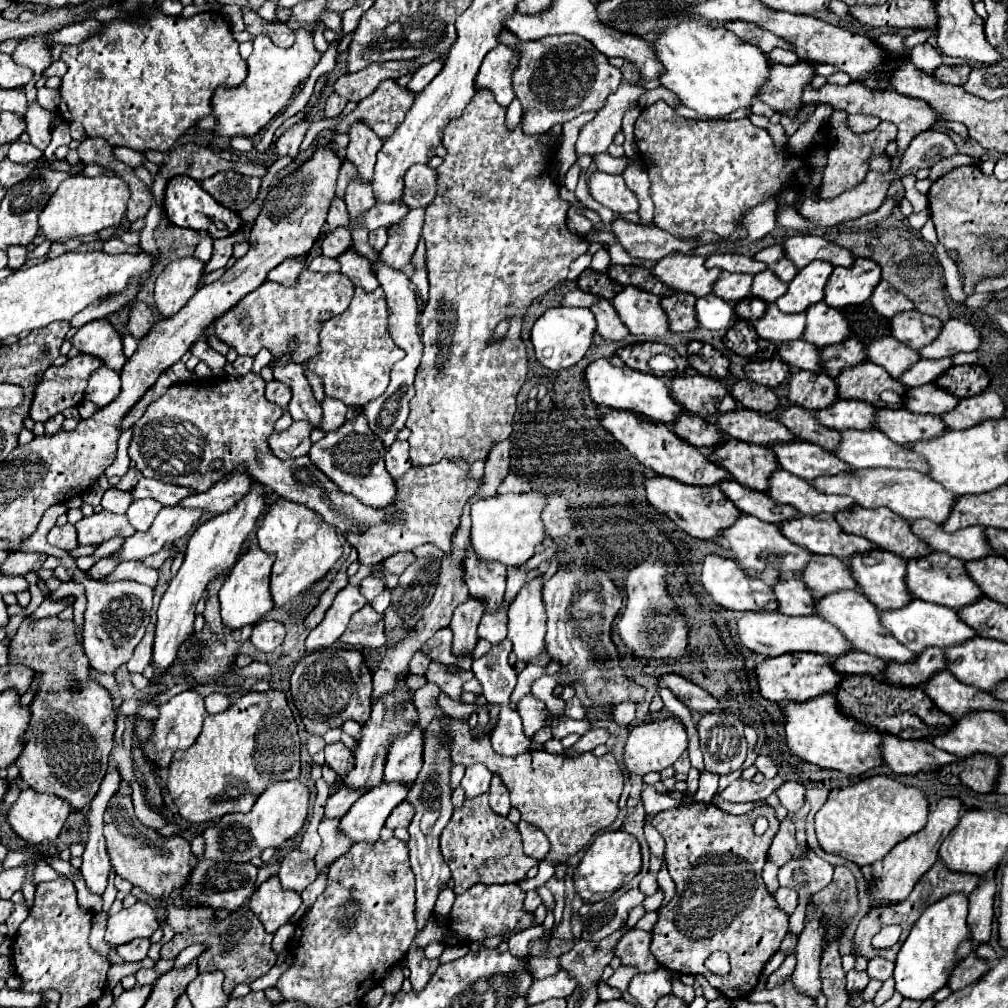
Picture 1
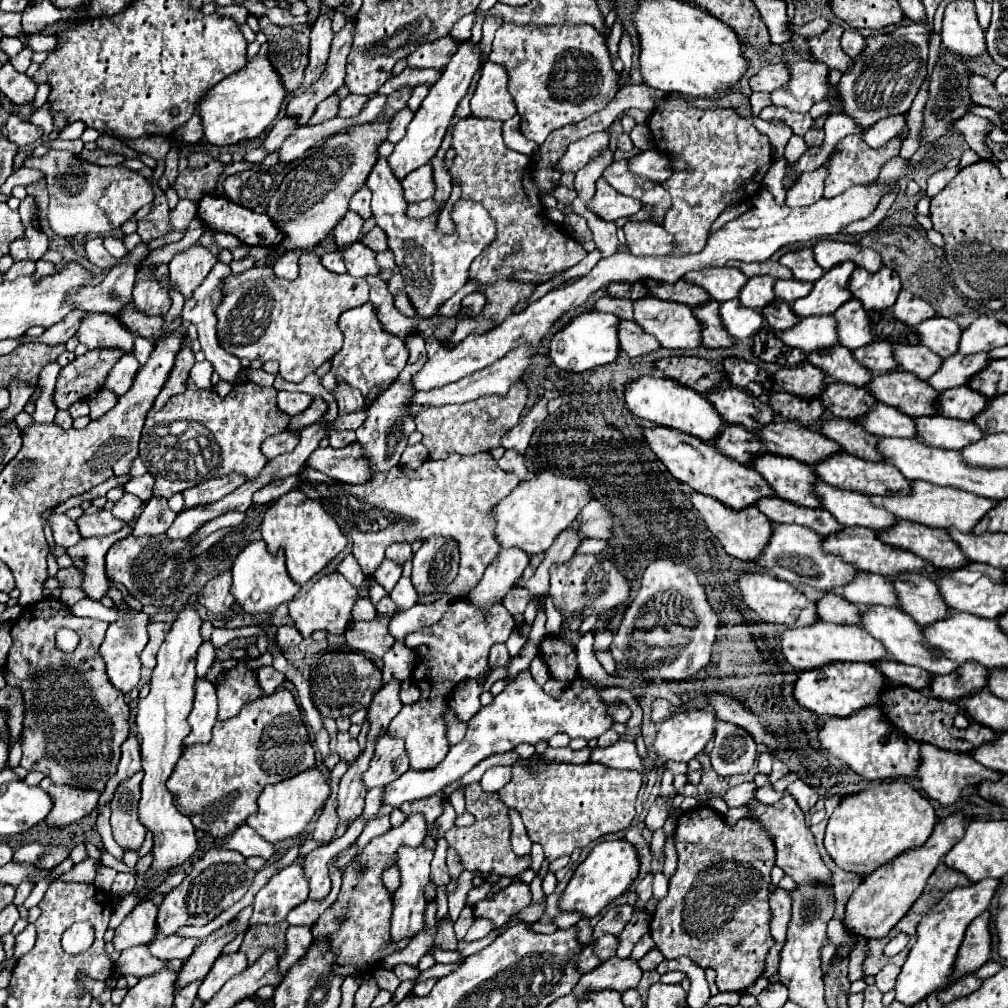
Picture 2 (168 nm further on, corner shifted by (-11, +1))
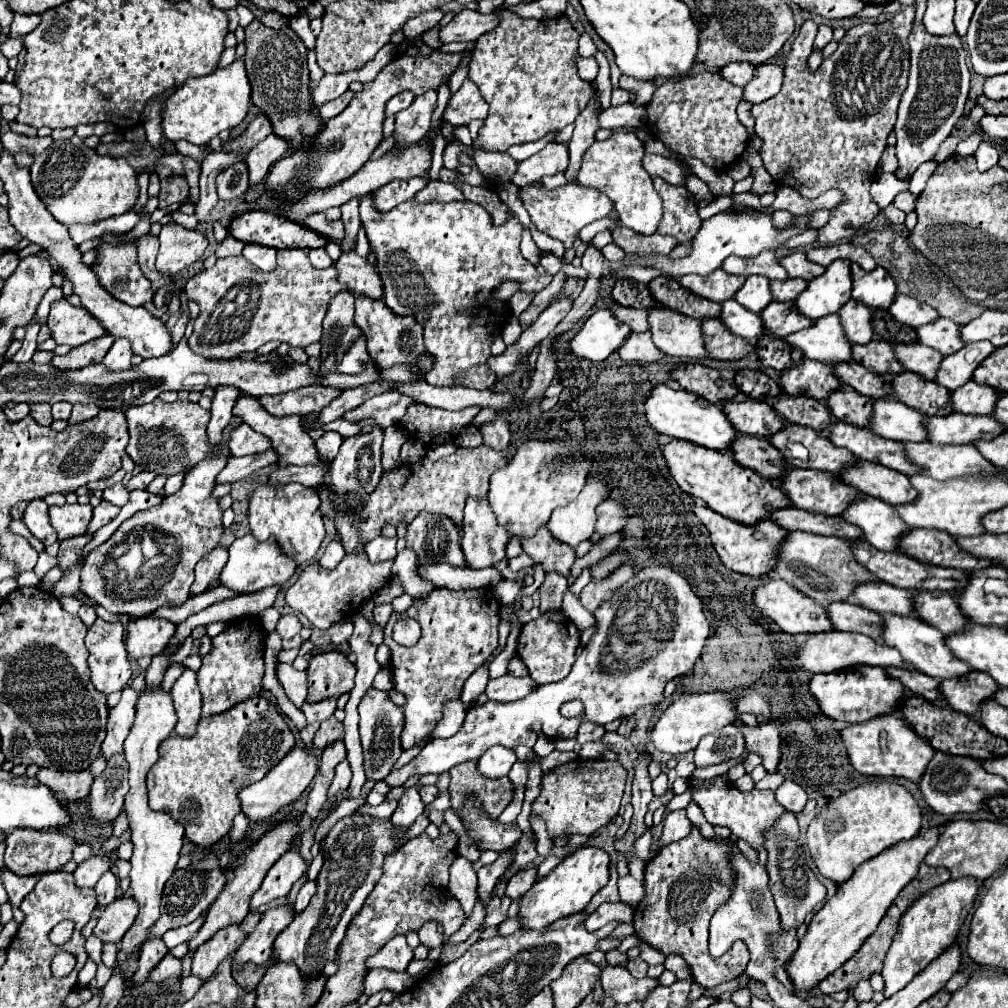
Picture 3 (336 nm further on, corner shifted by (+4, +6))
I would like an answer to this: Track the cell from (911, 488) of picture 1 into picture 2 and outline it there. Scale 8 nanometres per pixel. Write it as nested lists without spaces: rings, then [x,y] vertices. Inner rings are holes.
[[[913,483],[915,487],[915,495],[895,495],[895,499],[887,499],[887,497],[871,497],[871,501],[875,505],[883,505],[887,511],[891,511],[895,517],[899,519],[907,519],[913,523],[921,523],[927,527],[941,527],[941,529],[949,529],[955,527],[961,533],[971,533],[975,523],[979,523],[979,519],[983,519],[983,515],[987,515],[989,509],[995,507],[995,501],[975,495],[975,493],[967,493],[967,491],[959,491],[955,487],[939,487],[933,483]]]

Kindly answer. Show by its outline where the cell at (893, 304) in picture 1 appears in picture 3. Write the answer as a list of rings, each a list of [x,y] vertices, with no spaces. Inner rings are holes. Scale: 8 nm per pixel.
[[[896,294],[896,298],[892,300],[892,308],[888,308],[888,312],[894,316],[894,320],[912,328],[918,328],[938,318],[938,312],[934,308],[906,294]]]

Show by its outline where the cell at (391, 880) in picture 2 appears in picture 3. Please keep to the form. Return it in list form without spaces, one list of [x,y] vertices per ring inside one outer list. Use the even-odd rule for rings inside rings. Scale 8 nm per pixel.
[[[350,814],[332,826],[322,846],[324,866],[318,876],[318,892],[312,896],[310,906],[296,914],[292,924],[278,934],[274,942],[276,962],[296,964],[302,978],[308,980],[322,976],[328,962],[336,962],[338,946],[346,936],[348,922],[360,912],[360,906],[380,880],[384,858],[400,846],[400,842],[392,838],[392,832],[396,830],[398,828],[394,828],[390,820],[374,820],[358,814]]]

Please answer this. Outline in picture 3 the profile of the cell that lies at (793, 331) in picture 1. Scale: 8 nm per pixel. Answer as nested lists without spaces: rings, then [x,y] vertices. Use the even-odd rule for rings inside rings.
[[[836,314],[818,318],[808,330],[788,334],[786,342],[800,348],[806,358],[818,360],[824,364],[852,360],[850,342],[844,338],[844,332]]]

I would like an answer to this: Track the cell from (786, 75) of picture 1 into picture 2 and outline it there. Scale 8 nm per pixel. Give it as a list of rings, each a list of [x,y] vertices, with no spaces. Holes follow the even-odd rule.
[[[785,63],[765,65],[759,73],[751,75],[751,79],[749,79],[749,87],[753,91],[763,91],[763,93],[771,93],[771,91],[783,87],[783,83],[787,83]]]

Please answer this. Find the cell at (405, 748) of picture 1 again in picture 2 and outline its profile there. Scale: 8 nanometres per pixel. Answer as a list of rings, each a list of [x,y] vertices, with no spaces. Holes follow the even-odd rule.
[[[457,597],[443,619],[431,627],[423,627],[405,637],[405,645],[409,649],[417,649],[419,645],[427,645],[429,653],[421,655],[413,667],[411,679],[419,687],[421,697],[413,705],[403,705],[399,715],[391,721],[391,731],[405,741],[411,769],[429,769],[435,767],[449,751],[447,741],[447,723],[443,713],[447,709],[447,697],[451,691],[467,679],[481,681],[489,673],[489,649],[495,643],[505,643],[515,629],[515,621],[511,613],[495,603],[489,611],[481,611],[467,597]]]

